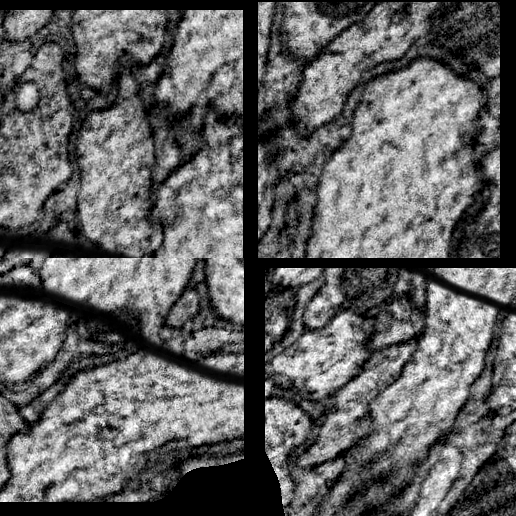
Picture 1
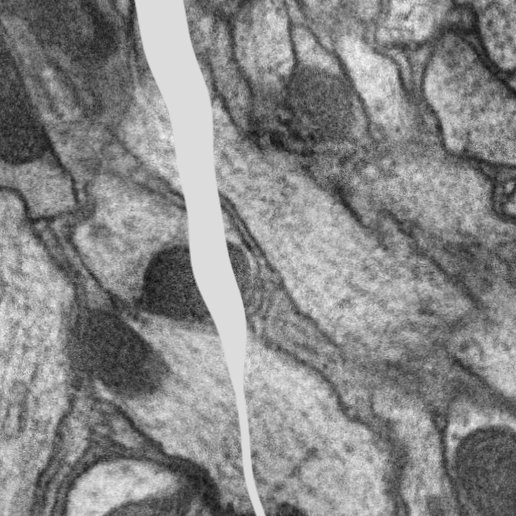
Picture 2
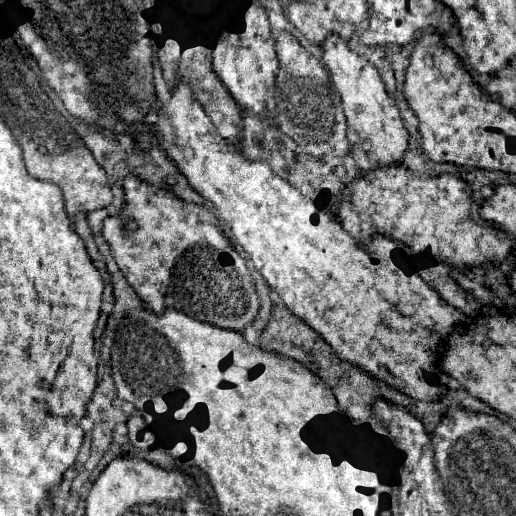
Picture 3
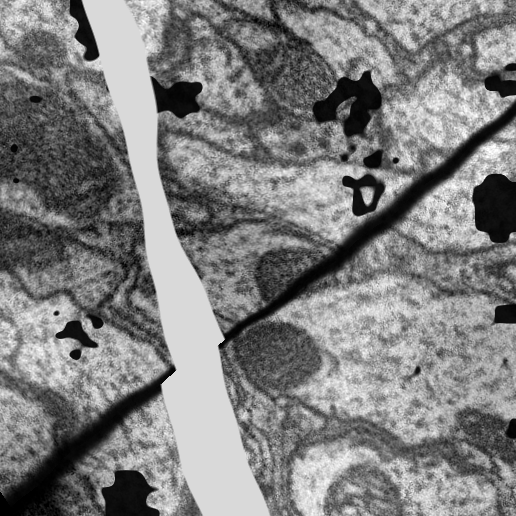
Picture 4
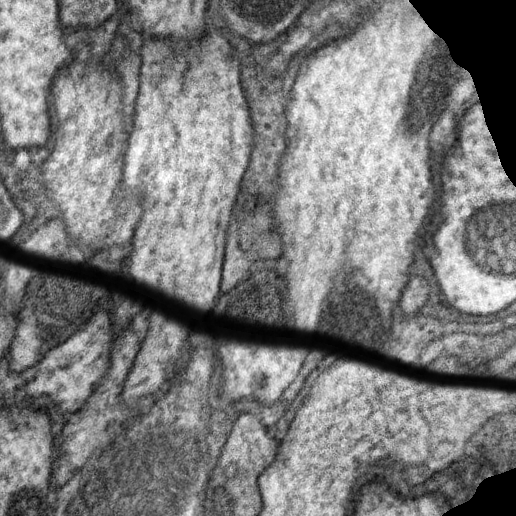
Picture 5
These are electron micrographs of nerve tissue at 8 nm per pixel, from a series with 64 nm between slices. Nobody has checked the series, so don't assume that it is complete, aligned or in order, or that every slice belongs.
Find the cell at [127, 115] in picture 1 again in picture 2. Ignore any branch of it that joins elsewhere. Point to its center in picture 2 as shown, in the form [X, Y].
[453, 204]

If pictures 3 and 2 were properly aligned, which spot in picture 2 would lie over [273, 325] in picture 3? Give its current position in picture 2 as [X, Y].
[279, 324]

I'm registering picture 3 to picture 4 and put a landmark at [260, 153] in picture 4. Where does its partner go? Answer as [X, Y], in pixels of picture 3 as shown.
[243, 157]

